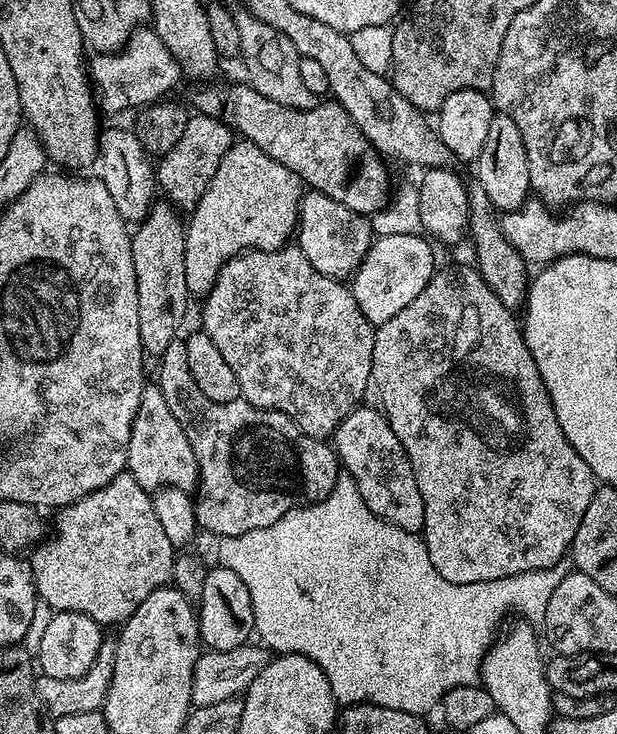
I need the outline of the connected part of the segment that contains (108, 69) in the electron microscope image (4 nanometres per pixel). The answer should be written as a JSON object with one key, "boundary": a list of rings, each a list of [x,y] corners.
{"boundary":[[[148,26],[137,28],[120,51],[93,57],[87,69],[101,113],[124,112],[127,108],[139,110],[151,106],[163,101],[163,96],[182,80],[180,63],[170,54],[162,38],[158,38],[158,34]]]}

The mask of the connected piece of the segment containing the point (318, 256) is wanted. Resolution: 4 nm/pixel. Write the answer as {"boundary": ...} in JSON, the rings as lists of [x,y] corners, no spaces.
{"boundary":[[[315,190],[305,191],[300,201],[298,240],[299,236],[299,250],[306,254],[314,270],[338,281],[351,277],[360,268],[374,239],[369,217],[362,216],[342,206],[342,202],[334,202],[334,198]]]}

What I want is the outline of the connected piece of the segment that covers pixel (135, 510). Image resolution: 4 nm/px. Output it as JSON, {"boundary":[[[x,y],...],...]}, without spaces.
{"boundary":[[[125,470],[119,472],[109,484],[102,486],[102,490],[94,490],[90,494],[86,494],[86,498],[76,500],[73,504],[68,504],[64,508],[59,509],[55,513],[56,533],[53,534],[52,541],[49,544],[46,544],[47,542],[40,542],[30,552],[32,580],[36,584],[37,597],[41,601],[48,603],[56,612],[78,611],[96,620],[101,626],[107,626],[107,624],[116,624],[115,626],[123,625],[124,621],[130,618],[130,614],[134,614],[134,610],[138,610],[138,606],[142,602],[146,602],[146,598],[150,598],[150,594],[154,590],[165,587],[172,579],[174,549],[165,531],[162,530],[162,525],[155,514],[152,502],[153,497],[150,493],[142,486],[138,486],[138,482],[134,482],[132,475]]]}

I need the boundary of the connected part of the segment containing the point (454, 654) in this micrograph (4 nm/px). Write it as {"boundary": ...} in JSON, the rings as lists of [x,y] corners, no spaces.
{"boundary":[[[347,474],[336,477],[334,490],[330,490],[328,496],[315,502],[305,503],[303,506],[291,508],[286,515],[278,518],[278,522],[274,522],[274,526],[266,526],[262,530],[250,530],[241,536],[225,536],[219,541],[219,544],[219,563],[223,567],[234,570],[234,574],[238,574],[238,578],[242,578],[242,582],[246,582],[246,590],[250,590],[250,602],[254,606],[255,635],[261,636],[259,639],[273,653],[295,654],[313,660],[326,674],[337,705],[373,704],[374,706],[386,706],[390,710],[402,710],[419,717],[423,717],[424,712],[430,711],[435,704],[437,707],[450,690],[479,681],[480,664],[484,661],[484,653],[492,647],[497,639],[498,633],[501,631],[500,623],[507,618],[511,608],[516,612],[521,612],[524,615],[521,617],[525,621],[543,621],[550,596],[557,589],[558,584],[574,571],[571,559],[565,558],[554,566],[514,574],[510,578],[501,580],[478,582],[477,584],[446,582],[446,578],[442,578],[442,574],[438,574],[438,570],[434,570],[434,562],[430,562],[430,554],[426,550],[423,539],[417,533],[398,530],[398,526],[390,526],[390,522],[386,522],[372,513],[370,506],[366,506],[366,502],[362,502],[362,494],[358,494],[358,486],[354,482],[354,478]]]}

